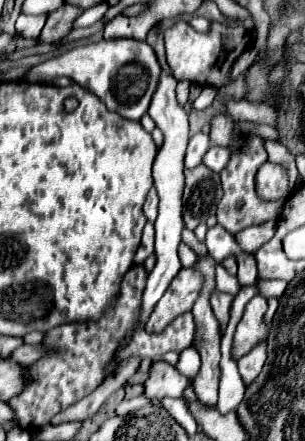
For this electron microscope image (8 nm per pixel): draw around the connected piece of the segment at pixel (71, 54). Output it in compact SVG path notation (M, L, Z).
M115 38L101 40L97 44L77 46L57 58L33 66L25 77L28 82L51 82L59 76L69 76L83 88L89 88L113 112L129 120L141 120L141 116L147 114L151 98L159 86L161 66L157 62L155 50L147 42L133 38Z

